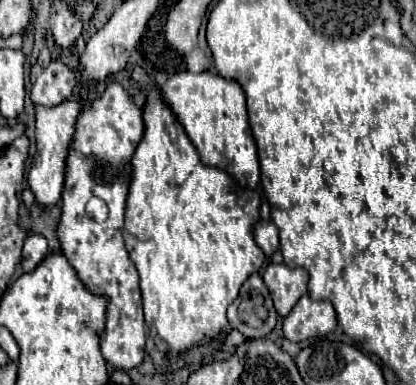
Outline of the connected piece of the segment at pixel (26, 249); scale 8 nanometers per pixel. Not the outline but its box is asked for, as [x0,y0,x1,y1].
[21,234,49,272]

